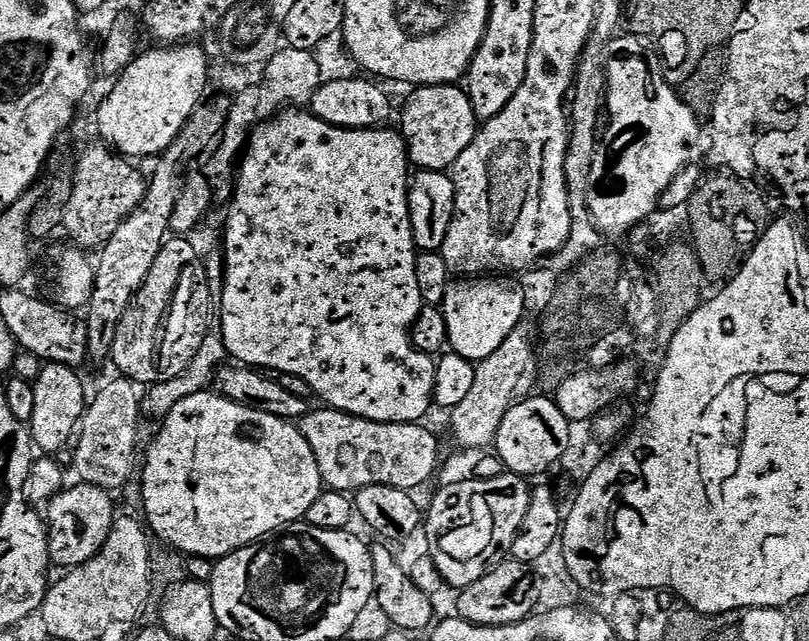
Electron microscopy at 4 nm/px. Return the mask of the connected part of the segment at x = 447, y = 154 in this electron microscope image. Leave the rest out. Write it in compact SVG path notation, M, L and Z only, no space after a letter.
M425 84L404 104L399 131L408 145L408 159L417 169L442 172L458 162L462 150L474 142L478 121L467 91L456 84Z

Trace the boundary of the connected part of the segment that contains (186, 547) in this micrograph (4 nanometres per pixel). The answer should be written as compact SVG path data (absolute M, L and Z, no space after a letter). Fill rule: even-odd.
M205 390L198 393L192 393L182 399L167 417L162 420L156 432L156 440L152 444L151 450L146 461L142 464L144 469L144 480L142 479L144 512L148 515L146 524L153 533L160 535L159 539L167 545L171 545L176 552L187 554L188 556L204 556L213 562L220 559L221 556L229 556L231 552L237 552L240 548L245 548L247 544L255 544L261 538L267 538L297 522L304 520L306 510L314 506L314 502L320 497L324 488L324 480L318 470L318 462L314 458L314 450L310 450L310 442L300 433L299 427L291 420L283 420L274 414L266 414L261 408L251 408L245 404L234 402L230 398L220 395L216 390ZM172 496L212 496L216 504L208 508L208 516L200 516L197 520L172 520Z

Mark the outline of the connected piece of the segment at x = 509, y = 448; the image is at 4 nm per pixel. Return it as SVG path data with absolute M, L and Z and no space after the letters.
M533 394L519 400L502 418L502 426L498 426L495 455L500 457L505 469L515 472L517 476L533 478L547 468L555 469L560 463L562 452L569 441L569 420L556 404L555 399Z

